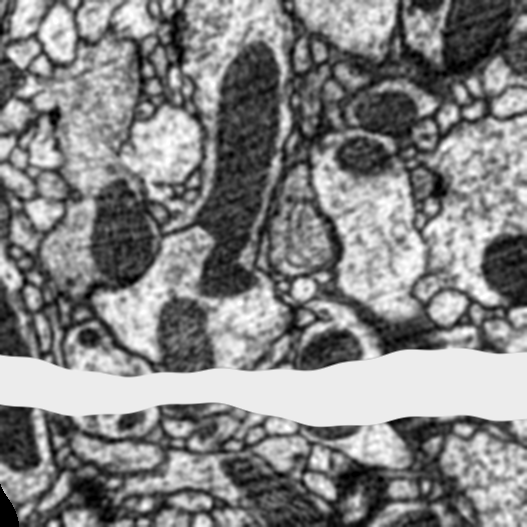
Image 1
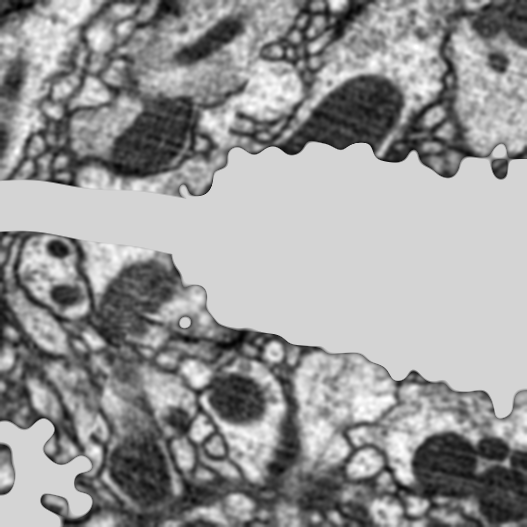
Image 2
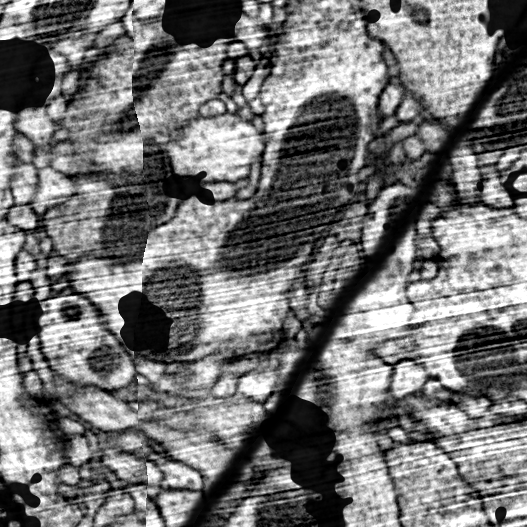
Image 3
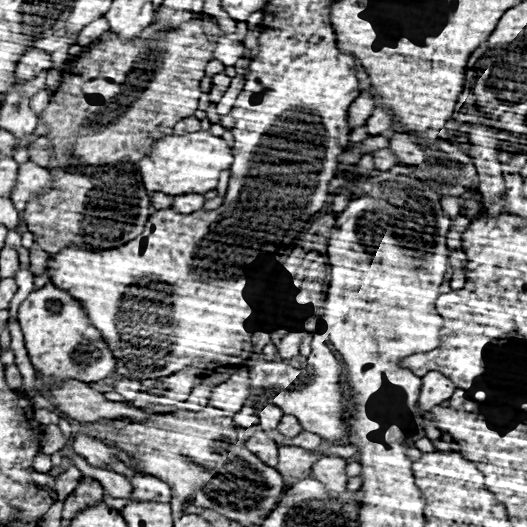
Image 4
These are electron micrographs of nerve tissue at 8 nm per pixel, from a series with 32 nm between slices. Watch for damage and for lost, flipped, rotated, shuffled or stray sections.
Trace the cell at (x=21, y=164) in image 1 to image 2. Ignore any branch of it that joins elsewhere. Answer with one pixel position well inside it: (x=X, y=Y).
(x=124, y=30)

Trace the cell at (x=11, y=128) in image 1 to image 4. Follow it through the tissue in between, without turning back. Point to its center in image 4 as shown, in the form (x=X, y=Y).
(x=35, y=61)

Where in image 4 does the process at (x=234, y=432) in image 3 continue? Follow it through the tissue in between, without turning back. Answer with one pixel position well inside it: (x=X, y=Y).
(x=209, y=438)

